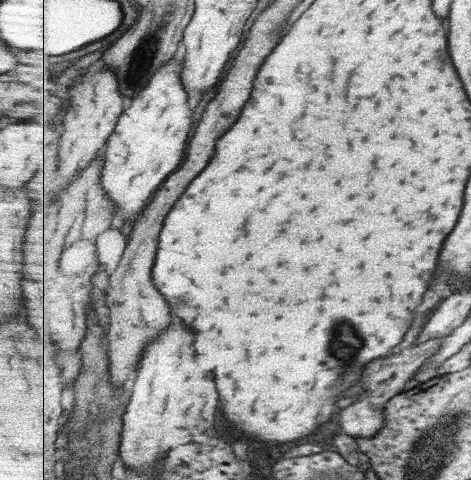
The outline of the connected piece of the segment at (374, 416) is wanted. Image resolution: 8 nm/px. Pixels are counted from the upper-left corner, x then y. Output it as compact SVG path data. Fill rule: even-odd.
M435 337L427 342L421 343L417 348L405 350L397 356L389 356L389 360L377 360L369 372L365 372L365 392L357 396L357 400L348 407L341 410L341 430L353 439L373 438L375 434L381 432L381 428L387 424L385 421L385 404L394 396L405 391L405 386L413 374L426 363L434 354L441 350L445 337Z

